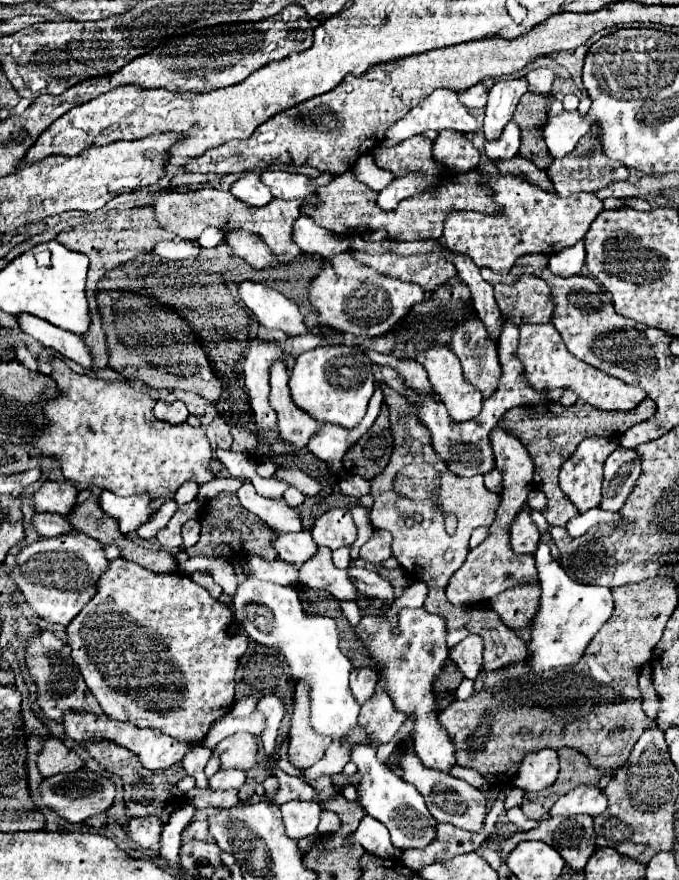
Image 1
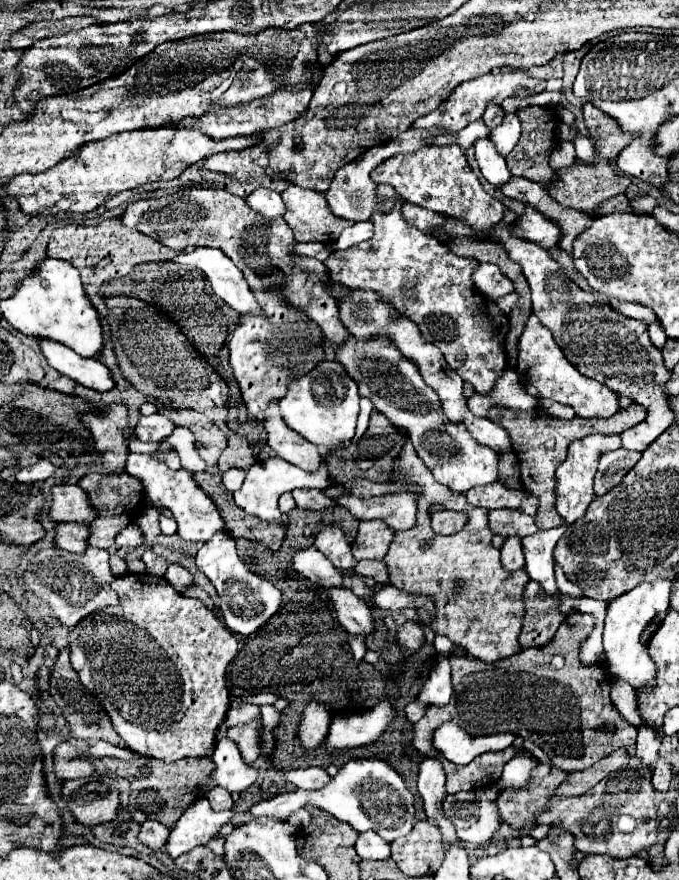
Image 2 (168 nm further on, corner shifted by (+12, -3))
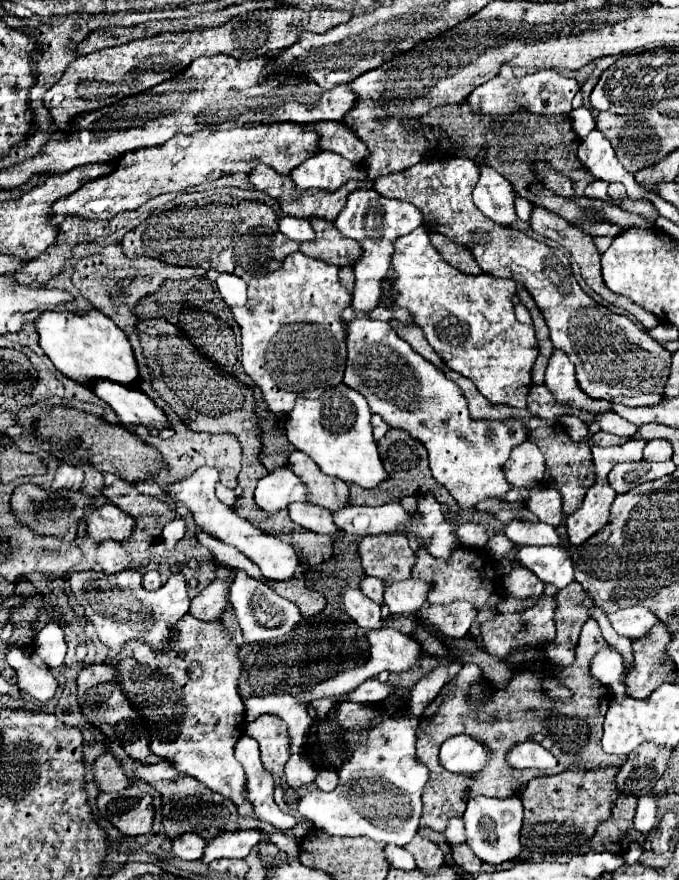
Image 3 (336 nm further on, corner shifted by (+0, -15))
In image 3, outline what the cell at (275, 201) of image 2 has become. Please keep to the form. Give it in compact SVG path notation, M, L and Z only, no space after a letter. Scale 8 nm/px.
M281 216L279 218L279 230L295 240L295 242L303 242L303 240L313 240L315 232L311 228L311 224L305 218L295 218L295 216Z

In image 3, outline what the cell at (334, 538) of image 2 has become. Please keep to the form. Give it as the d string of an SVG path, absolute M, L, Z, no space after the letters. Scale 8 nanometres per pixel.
M361 576L361 584L359 588L363 590L363 594L367 594L373 602L383 604L383 580L375 578L375 576Z

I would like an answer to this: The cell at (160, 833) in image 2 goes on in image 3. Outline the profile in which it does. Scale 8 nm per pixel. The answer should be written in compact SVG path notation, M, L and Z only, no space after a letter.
M185 832L177 838L173 838L173 856L181 858L181 860L199 860L199 856L203 854L203 844L205 840L195 834L195 832Z

